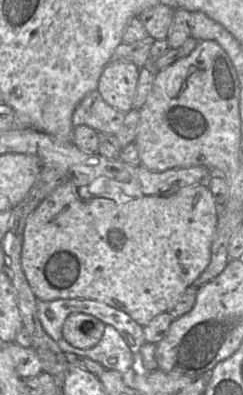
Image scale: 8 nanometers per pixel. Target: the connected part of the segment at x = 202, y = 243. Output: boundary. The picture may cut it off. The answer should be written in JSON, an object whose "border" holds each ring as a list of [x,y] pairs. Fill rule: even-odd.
{"border":[[[99,176],[88,184],[81,186],[77,186],[75,182],[68,180],[56,187],[28,216],[23,230],[21,267],[38,300],[61,298],[94,299],[124,311],[139,325],[145,326],[155,316],[172,309],[186,288],[191,286],[209,265],[218,211],[219,205],[206,184],[189,185],[171,195],[156,196],[144,195],[140,186],[136,183],[120,182],[105,176]]]}

